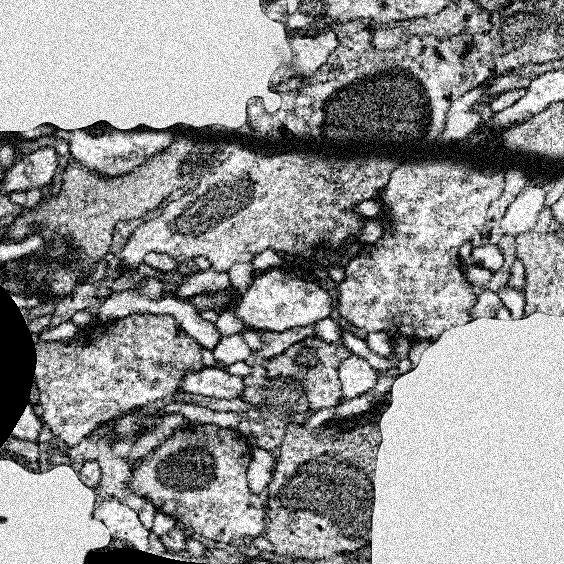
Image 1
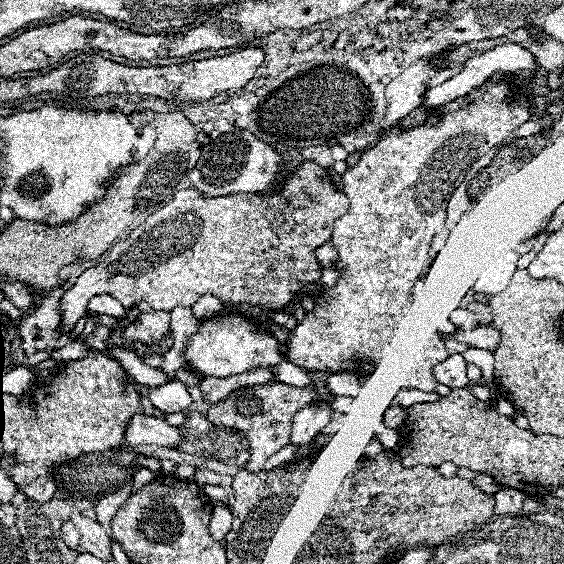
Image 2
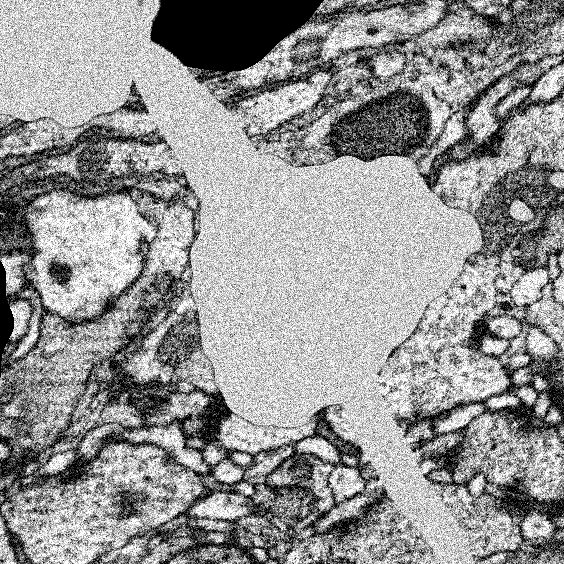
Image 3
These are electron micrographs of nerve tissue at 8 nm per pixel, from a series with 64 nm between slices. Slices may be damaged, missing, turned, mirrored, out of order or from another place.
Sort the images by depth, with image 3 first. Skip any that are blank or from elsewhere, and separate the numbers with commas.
3, 1, 2

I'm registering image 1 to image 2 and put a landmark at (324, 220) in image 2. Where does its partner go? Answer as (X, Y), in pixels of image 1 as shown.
(378, 171)

